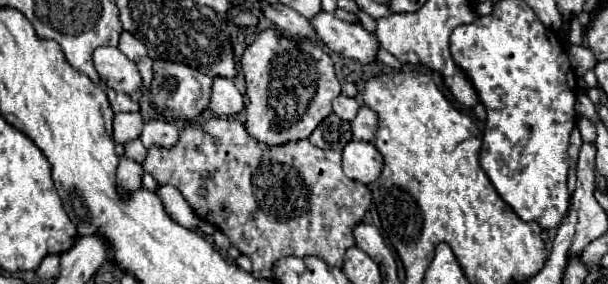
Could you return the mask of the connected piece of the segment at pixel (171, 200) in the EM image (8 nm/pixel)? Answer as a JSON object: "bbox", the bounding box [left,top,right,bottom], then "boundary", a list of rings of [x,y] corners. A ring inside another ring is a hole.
{"bbox":[157,186,199,230],"boundary":[[[159,186],[157,196],[163,200],[167,214],[169,214],[175,222],[179,222],[181,226],[187,226],[187,228],[191,228],[191,230],[199,226],[197,214],[191,210],[191,206],[189,206],[187,200],[179,194],[179,190],[175,190],[173,186]]]}

